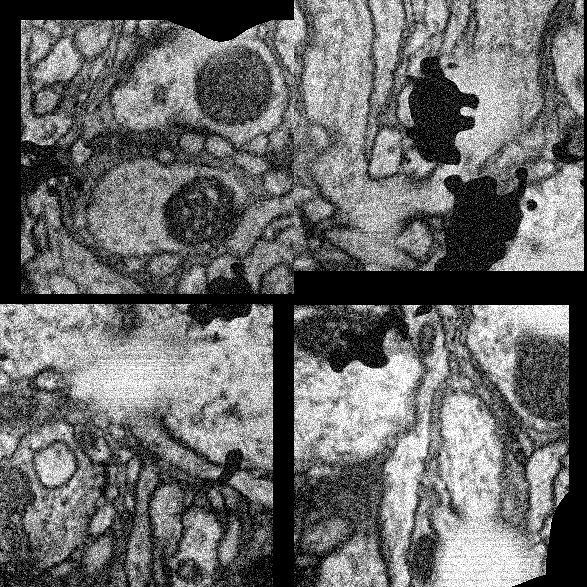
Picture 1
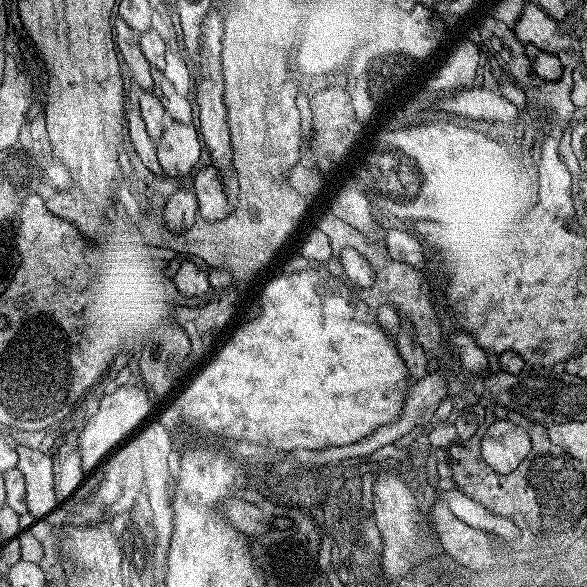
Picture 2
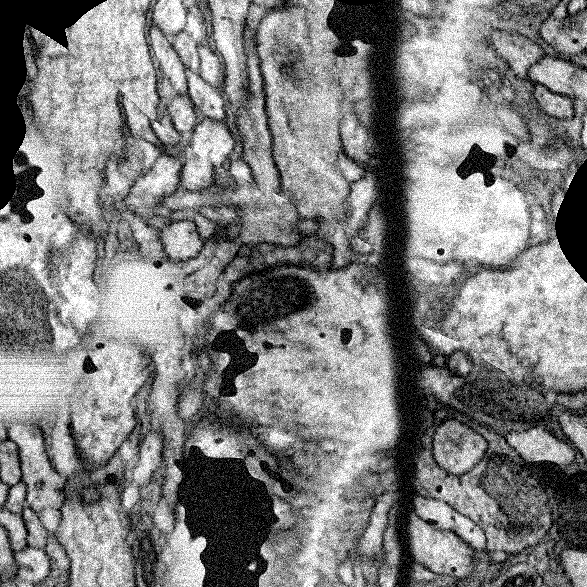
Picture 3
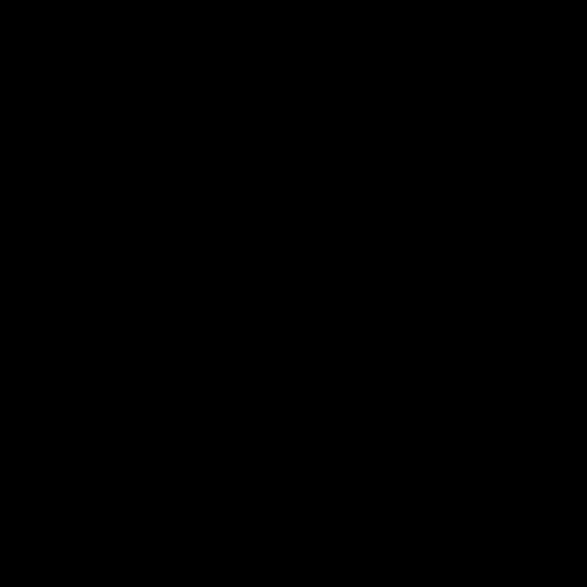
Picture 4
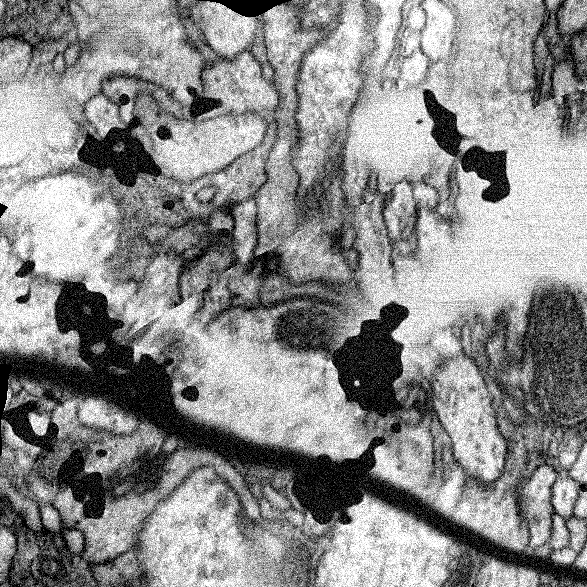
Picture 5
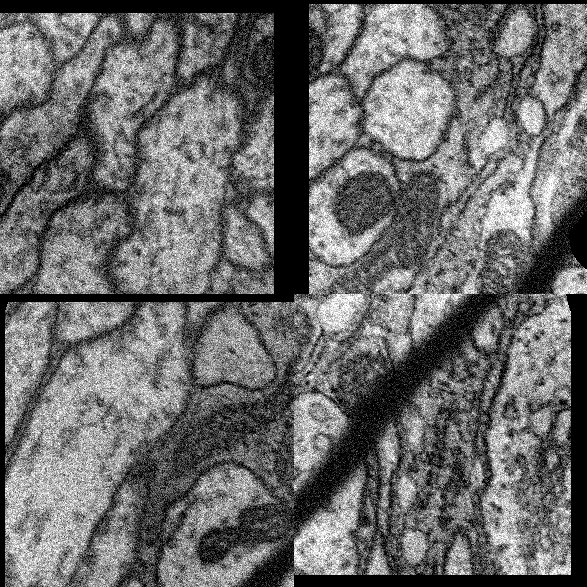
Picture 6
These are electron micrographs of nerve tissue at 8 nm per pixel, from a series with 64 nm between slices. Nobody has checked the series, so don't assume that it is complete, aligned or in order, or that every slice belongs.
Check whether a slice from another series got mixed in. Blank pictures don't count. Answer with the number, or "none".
6

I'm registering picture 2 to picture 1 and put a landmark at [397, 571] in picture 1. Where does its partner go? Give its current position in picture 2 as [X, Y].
[162, 551]

